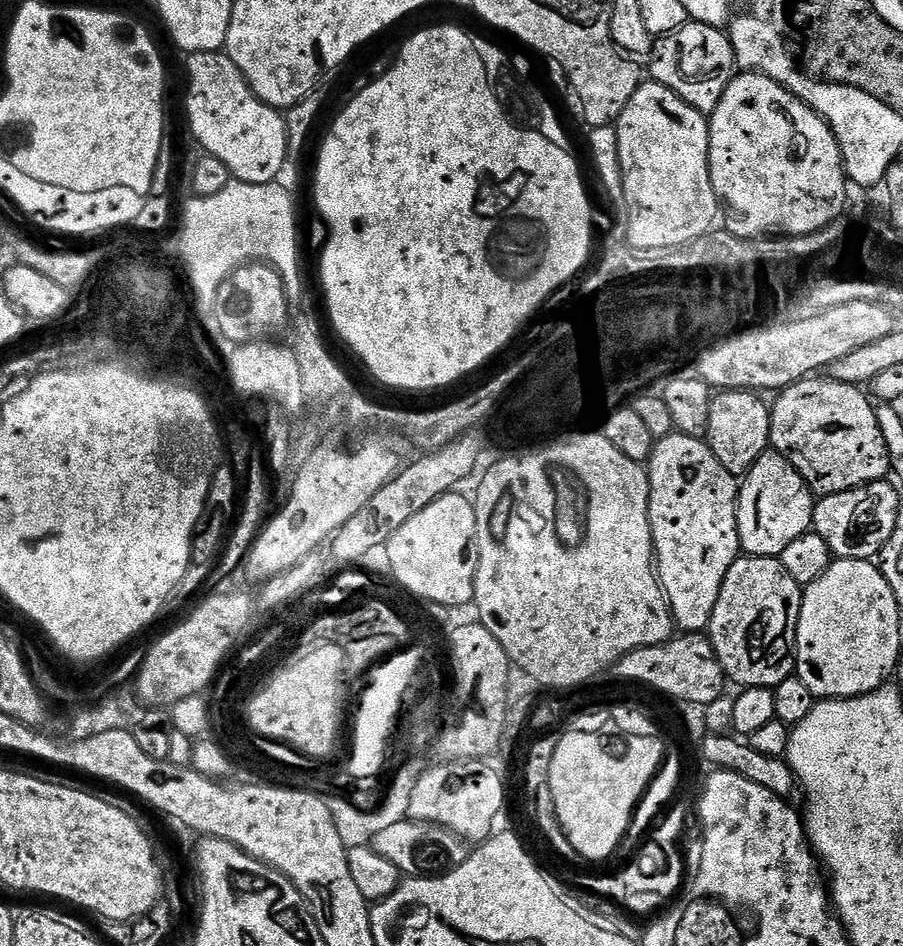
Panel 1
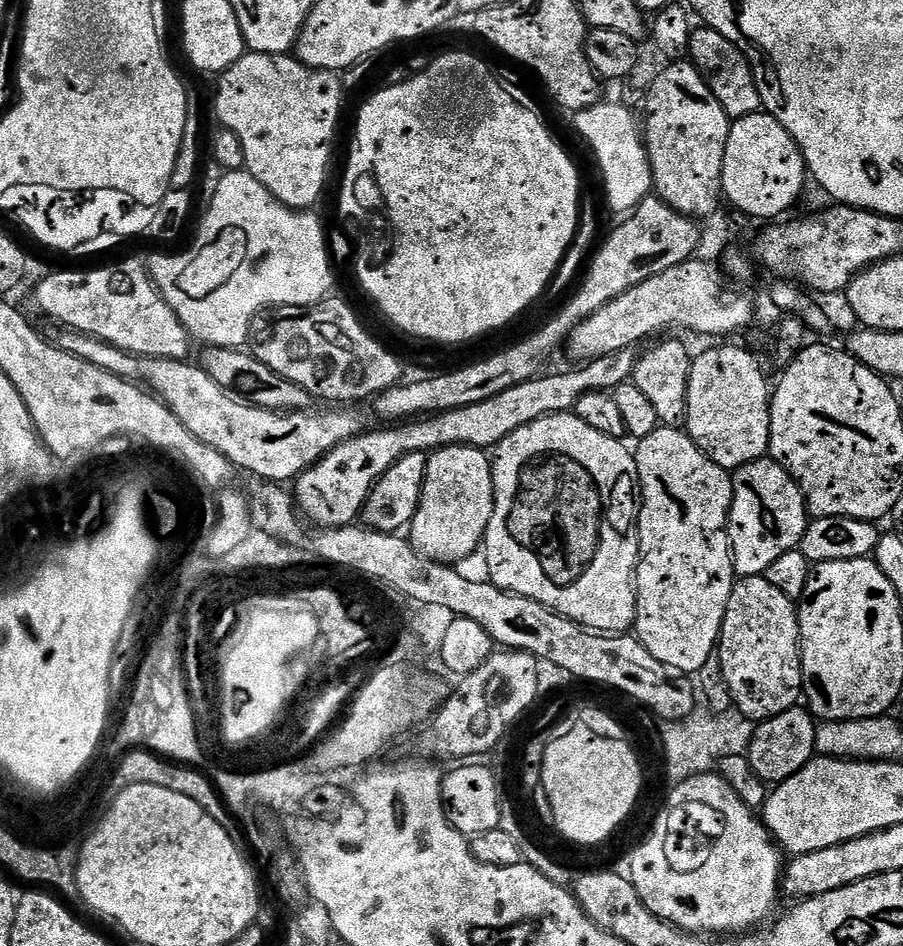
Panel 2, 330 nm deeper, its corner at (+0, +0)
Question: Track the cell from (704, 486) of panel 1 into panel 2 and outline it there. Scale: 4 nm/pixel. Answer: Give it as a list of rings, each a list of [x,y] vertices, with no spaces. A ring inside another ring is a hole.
[[[659,427],[644,440],[635,445],[636,478],[638,481],[638,496],[642,503],[638,508],[638,527],[640,530],[640,564],[636,568],[636,622],[634,635],[646,648],[666,666],[673,667],[687,674],[697,674],[702,670],[712,652],[717,651],[720,643],[720,631],[726,614],[726,606],[730,602],[732,585],[738,577],[736,568],[732,565],[732,545],[728,543],[728,515],[732,509],[732,478],[729,469],[718,466],[699,448],[687,431],[680,428]]]

